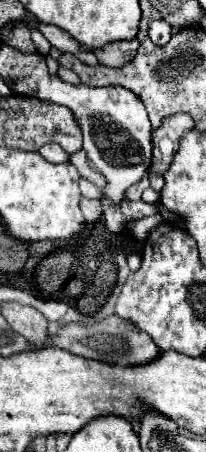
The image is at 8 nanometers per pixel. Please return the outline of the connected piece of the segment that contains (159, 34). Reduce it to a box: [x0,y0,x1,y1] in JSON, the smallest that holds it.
[148,18,172,46]

